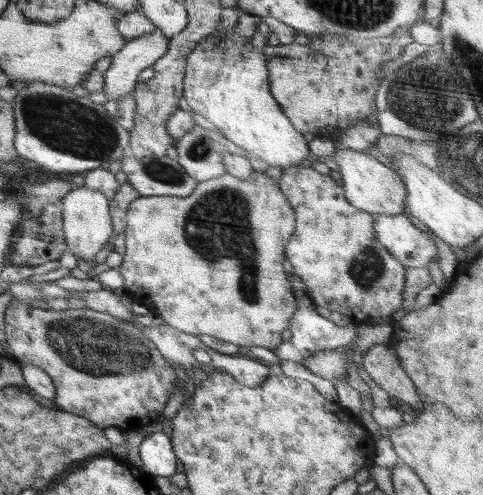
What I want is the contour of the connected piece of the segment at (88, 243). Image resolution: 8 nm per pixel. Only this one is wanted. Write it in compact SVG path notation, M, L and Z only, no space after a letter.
M74 187L62 200L63 232L68 250L74 253L78 260L95 260L96 254L104 248L108 238L113 234L109 200L101 191L87 187Z

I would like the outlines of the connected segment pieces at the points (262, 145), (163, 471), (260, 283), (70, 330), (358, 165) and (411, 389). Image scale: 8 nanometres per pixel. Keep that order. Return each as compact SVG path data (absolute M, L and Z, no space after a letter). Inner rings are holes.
M224 29L224 31L217 33L212 33L206 35L206 38L203 38L196 45L196 48L187 56L187 65L185 68L185 78L183 81L183 96L187 100L190 108L196 113L204 116L205 119L208 119L215 127L218 127L218 130L222 136L226 137L228 140L231 140L235 145L238 145L240 148L245 150L245 156L249 161L250 160L263 160L266 164L270 166L281 166L283 168L289 167L290 165L300 164L300 161L304 158L307 158L309 150L309 145L305 141L305 135L296 130L293 127L293 124L290 122L290 119L284 114L284 111L281 109L281 106L278 104L278 101L272 97L270 94L269 86L269 72L267 67L266 56L264 55L264 50L254 48L249 43L249 38L244 37L233 31L232 29Z
M160 432L153 433L142 441L139 448L146 475L154 477L176 474L178 459L174 455L170 436Z
M254 171L249 177L241 179L231 174L224 173L218 178L211 178L204 182L197 182L196 188L186 197L140 197L128 205L126 213L125 246L126 252L121 265L117 268L124 278L125 288L129 291L133 302L144 304L149 312L157 314L164 320L165 324L181 330L186 334L209 334L220 340L232 342L239 346L264 347L275 349L282 344L282 332L289 328L292 315L297 312L297 305L294 299L294 290L289 278L282 267L285 255L285 248L295 230L295 212L289 200L280 190L279 181L268 177L265 173ZM224 258L230 258L232 262L226 266L204 266L204 262L224 262Z
M17 300L8 304L4 320L11 360L20 368L34 365L45 370L52 377L54 400L60 409L85 418L98 428L116 427L124 434L141 431L162 416L168 399L173 395L177 376L156 345L146 341L137 323L86 307L57 311L34 308Z
M348 147L337 148L331 157L340 166L345 197L352 206L374 216L405 213L407 188L396 171L386 167L368 151L352 150Z
M383 342L367 346L362 366L382 390L400 402L405 402L406 408L413 414L417 414L422 408L422 402L410 377L406 376L400 360L397 350L387 342Z

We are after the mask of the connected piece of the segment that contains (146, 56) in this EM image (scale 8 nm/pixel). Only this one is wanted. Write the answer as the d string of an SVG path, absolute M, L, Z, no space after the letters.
M159 29L130 42L113 54L109 69L103 74L102 92L107 100L122 99L137 88L140 71L158 60L169 47L169 38Z

